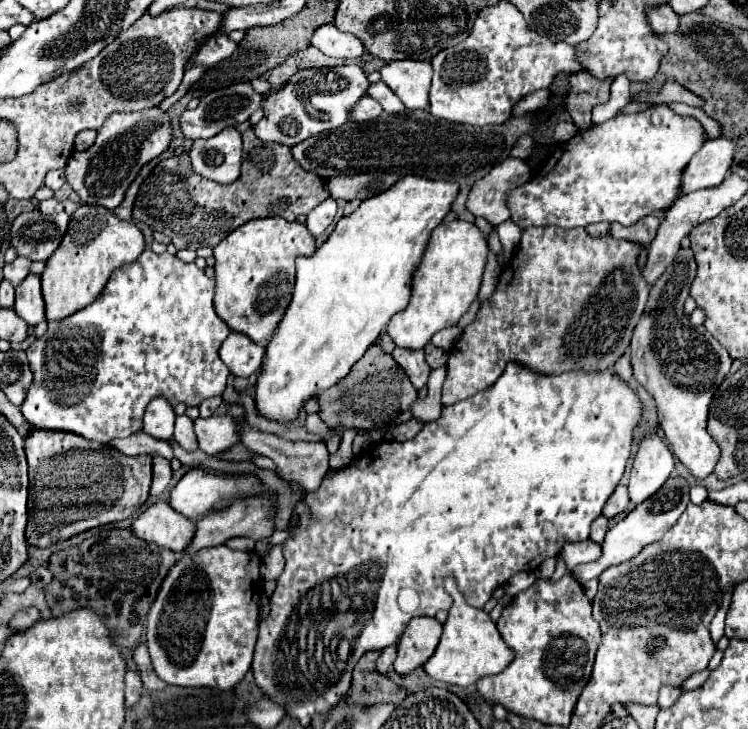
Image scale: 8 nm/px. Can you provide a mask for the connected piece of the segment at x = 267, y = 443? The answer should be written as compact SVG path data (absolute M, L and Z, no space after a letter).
M240 418L240 424L242 424L242 444L256 454L272 458L278 466L278 474L284 480L302 482L308 492L314 492L320 488L320 482L322 482L324 474L328 472L328 456L330 456L324 442L292 442L292 440L278 438L274 434L266 434L256 428L250 428L242 418Z

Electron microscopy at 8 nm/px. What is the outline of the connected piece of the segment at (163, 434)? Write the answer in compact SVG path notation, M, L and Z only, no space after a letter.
M158 398L156 402L150 402L144 414L144 432L158 440L170 440L174 430L174 410L164 402L164 398Z

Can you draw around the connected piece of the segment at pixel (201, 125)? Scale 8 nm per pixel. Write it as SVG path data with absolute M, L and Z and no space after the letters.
M248 82L242 84L232 84L228 88L220 88L214 92L208 92L202 100L200 106L194 110L184 110L180 116L180 130L184 134L186 140L198 140L198 138L210 138L214 134L218 134L220 130L228 128L228 126L238 126L242 122L246 122L250 118L250 114L254 110L258 110L262 102L262 96L258 92L252 90L252 86Z

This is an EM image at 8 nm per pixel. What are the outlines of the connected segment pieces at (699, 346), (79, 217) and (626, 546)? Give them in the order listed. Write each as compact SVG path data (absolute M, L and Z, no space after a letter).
M682 248L650 288L644 314L634 328L630 350L634 380L654 396L660 428L666 434L672 454L694 474L694 478L706 478L712 474L720 456L718 444L706 430L708 410L714 392L732 366L732 358L704 326L692 326L684 314L684 300L688 298L694 274L694 254L690 248Z
M80 206L68 224L68 234L56 252L48 258L42 272L42 296L46 320L62 320L80 308L86 308L106 286L112 270L134 262L144 252L144 236L132 224L116 218L102 206Z
M674 476L674 478L668 478L668 482L648 500L644 500L640 506L636 506L624 520L620 520L616 526L612 526L604 538L604 544L602 544L602 556L596 560L596 562L590 562L590 564L580 564L572 570L572 576L578 580L578 582L588 582L592 578L598 578L608 566L616 566L616 564L622 564L630 558L634 558L644 546L648 544L654 544L658 542L674 524L676 520L682 516L684 508L688 506L690 502L690 484L686 478L682 476Z

